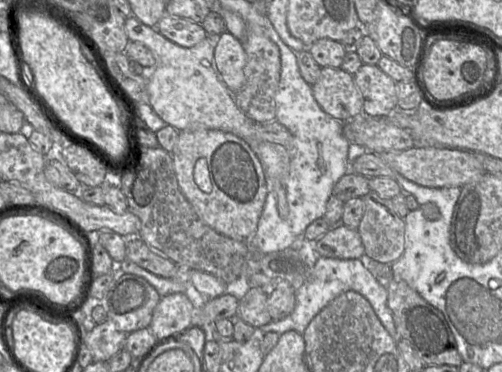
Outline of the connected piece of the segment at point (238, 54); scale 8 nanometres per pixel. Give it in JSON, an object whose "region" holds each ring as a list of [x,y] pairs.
{"region":[[[228,31],[220,35],[214,51],[217,70],[232,94],[244,84],[244,68],[247,62],[243,43]]]}

